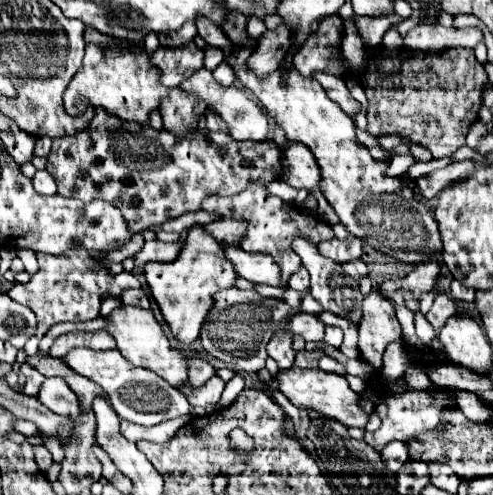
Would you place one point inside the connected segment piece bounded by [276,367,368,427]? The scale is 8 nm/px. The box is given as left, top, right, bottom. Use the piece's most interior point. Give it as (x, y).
(328, 393)

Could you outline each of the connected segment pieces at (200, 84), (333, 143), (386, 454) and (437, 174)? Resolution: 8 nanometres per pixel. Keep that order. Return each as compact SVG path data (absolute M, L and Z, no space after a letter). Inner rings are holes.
M200 69L200 71L196 71L190 79L182 81L182 83L180 83L180 89L182 89L182 91L188 91L188 93L194 93L194 95L202 97L208 105L212 105L212 107L222 115L222 119L224 119L226 125L228 125L230 135L232 135L236 141L252 141L252 143L264 143L264 141L268 141L268 133L270 133L268 117L266 117L266 113L258 107L256 99L254 99L240 83L234 83L234 87L222 87L222 85L218 85L216 79L212 77L212 71Z
M230 11L226 15L222 31L236 47L232 53L226 55L226 61L234 69L240 83L260 99L266 113L276 121L286 137L302 141L314 153L320 167L320 191L334 207L344 227L350 233L358 235L362 241L370 241L372 247L380 253L410 265L428 259L442 259L442 241L430 209L410 189L402 189L400 179L384 177L388 165L372 159L368 149L358 145L354 121L328 99L318 81L306 79L298 75L294 67L286 65L278 65L278 69L266 77L258 77L254 75L254 71L248 69L248 57L256 51L258 41L248 35L246 21L248 19L238 11ZM380 209L388 209L382 211L384 223L380 223Z
M398 441L388 443L388 445L380 451L380 457L382 457L382 461L386 463L386 469L388 469L390 473L396 473L398 467L408 461L408 445L406 445L406 443L398 443Z
M464 160L460 162L452 163L444 169L436 169L424 177L420 177L416 181L422 197L426 199L434 199L442 189L450 187L450 183L456 183L458 179L466 179L466 175L475 169L475 164L473 160Z

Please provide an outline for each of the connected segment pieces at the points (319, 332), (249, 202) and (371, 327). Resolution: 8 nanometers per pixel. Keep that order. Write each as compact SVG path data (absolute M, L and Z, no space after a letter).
M298 313L290 319L286 329L292 335L302 335L304 341L322 341L324 339L324 323L312 313Z
M250 183L250 187L246 187L246 191L234 195L234 197L206 197L202 201L202 209L216 213L220 217L224 215L234 215L234 219L244 219L248 223L246 227L246 235L240 241L240 249L248 251L248 253L266 253L272 255L274 261L280 265L280 275L282 275L282 285L288 283L290 275L294 275L300 269L300 259L298 255L292 251L290 243L294 239L294 235L306 235L308 239L312 239L314 243L332 239L332 227L320 219L316 219L314 213L306 213L300 207L292 207L288 203L282 203L280 197L274 197L266 191L264 185L260 183Z
M370 293L364 299L364 313L358 323L360 359L376 371L382 369L382 355L392 341L404 341L402 329L394 313L394 303L380 293Z

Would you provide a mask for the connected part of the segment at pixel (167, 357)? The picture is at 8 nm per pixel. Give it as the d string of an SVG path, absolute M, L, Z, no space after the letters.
M120 305L116 307L108 317L106 317L106 327L104 331L116 339L118 351L136 367L150 369L158 373L162 379L166 379L172 387L178 387L188 379L188 369L186 369L186 359L182 357L180 351L172 349L168 345L168 339L154 319L152 311L142 309L142 307L132 307L132 305Z

